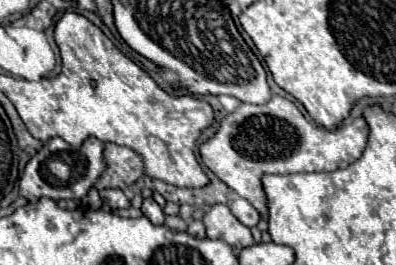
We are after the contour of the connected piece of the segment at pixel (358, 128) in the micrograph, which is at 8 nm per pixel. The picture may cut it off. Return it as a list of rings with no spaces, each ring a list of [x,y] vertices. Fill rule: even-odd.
[[[272,96],[266,104],[242,104],[228,114],[218,132],[200,146],[204,164],[238,196],[246,198],[262,218],[268,218],[266,198],[260,188],[262,174],[290,174],[290,172],[330,172],[346,168],[362,154],[366,146],[368,126],[362,118],[352,124],[329,130],[306,120],[294,102]]]

